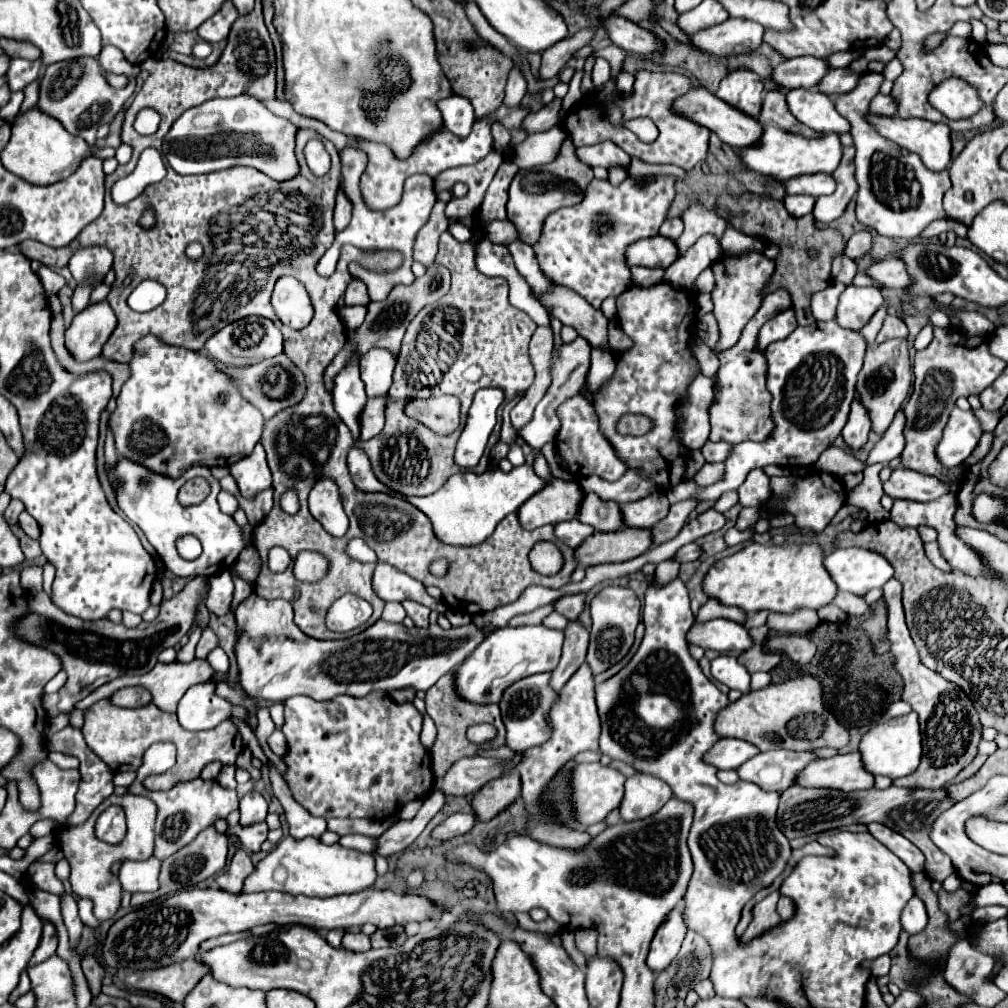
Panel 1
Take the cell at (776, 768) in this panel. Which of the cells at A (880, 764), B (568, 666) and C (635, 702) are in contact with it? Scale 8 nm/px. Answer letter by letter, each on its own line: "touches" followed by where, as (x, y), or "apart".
A: apart
B: apart
C: touches (760, 786)

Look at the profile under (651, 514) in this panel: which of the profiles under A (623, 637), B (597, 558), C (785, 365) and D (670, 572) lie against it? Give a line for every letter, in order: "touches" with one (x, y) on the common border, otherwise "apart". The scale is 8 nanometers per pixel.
A: apart
B: touches (636, 528)
C: touches (667, 498)
D: apart

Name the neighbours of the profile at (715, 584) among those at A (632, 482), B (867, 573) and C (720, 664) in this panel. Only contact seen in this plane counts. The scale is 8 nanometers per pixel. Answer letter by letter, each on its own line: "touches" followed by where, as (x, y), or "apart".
A: apart
B: touches (829, 574)
C: apart

